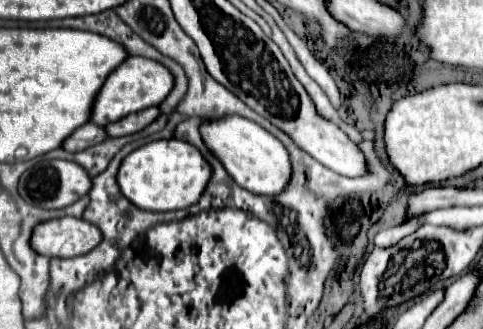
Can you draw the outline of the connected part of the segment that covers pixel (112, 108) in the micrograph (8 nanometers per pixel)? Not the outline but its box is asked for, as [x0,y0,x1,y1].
[91,56,175,126]

